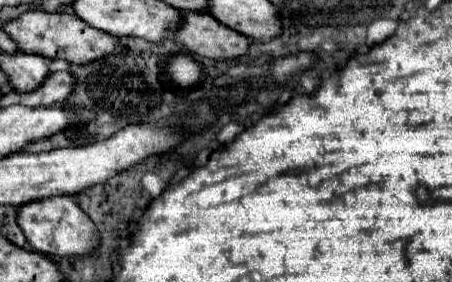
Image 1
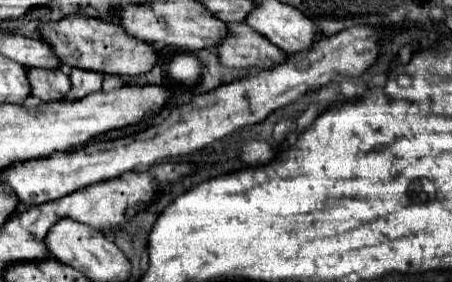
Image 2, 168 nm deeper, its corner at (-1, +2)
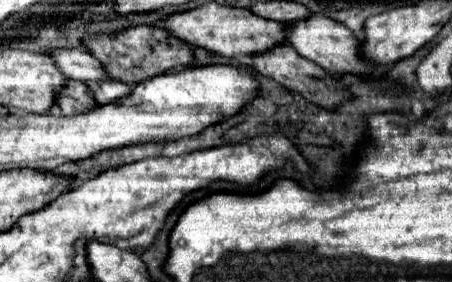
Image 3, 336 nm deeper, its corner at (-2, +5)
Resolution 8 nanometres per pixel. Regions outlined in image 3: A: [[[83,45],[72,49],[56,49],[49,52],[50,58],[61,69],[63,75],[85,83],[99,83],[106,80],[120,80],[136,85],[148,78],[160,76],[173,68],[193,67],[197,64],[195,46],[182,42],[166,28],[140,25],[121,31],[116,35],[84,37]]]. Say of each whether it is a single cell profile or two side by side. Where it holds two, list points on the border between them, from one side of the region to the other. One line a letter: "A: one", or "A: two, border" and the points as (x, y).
A: two, border (82, 46), (102, 63), (104, 71), (110, 78)

